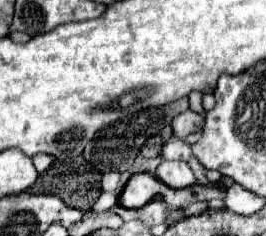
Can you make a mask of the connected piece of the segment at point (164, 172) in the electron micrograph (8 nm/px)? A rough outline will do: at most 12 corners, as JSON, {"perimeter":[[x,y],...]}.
{"perimeter":[[163,160],[157,178],[187,188],[197,178],[187,162]]}

